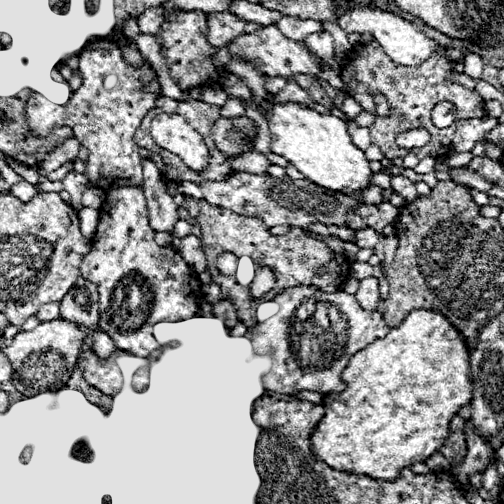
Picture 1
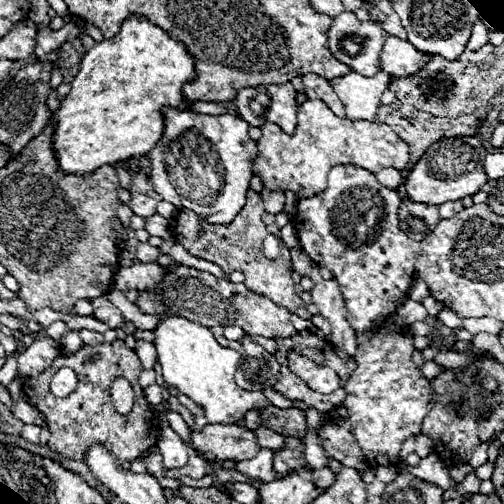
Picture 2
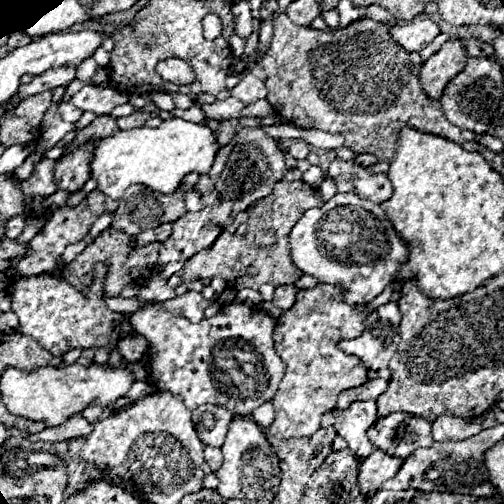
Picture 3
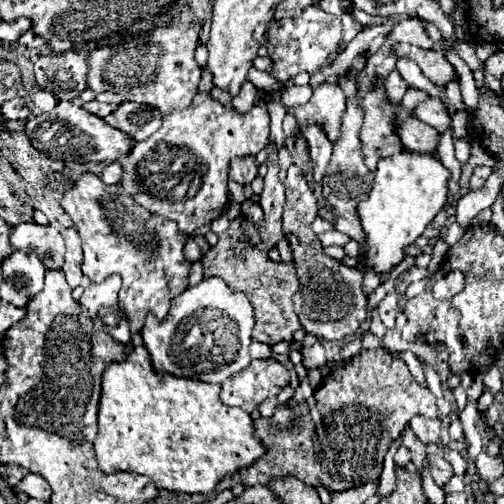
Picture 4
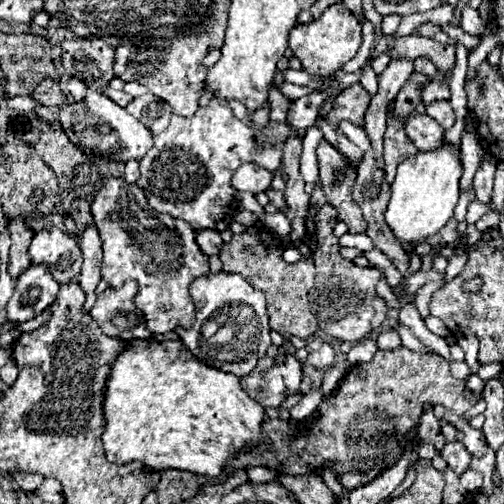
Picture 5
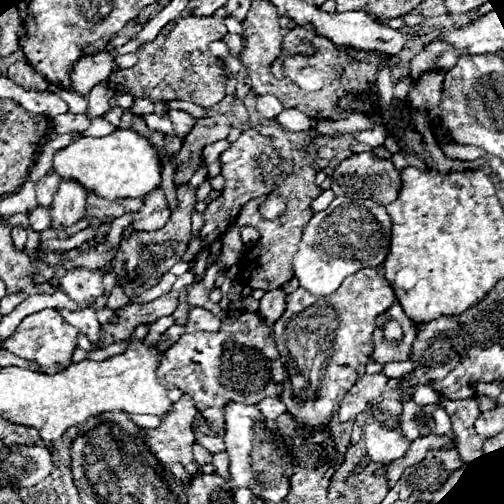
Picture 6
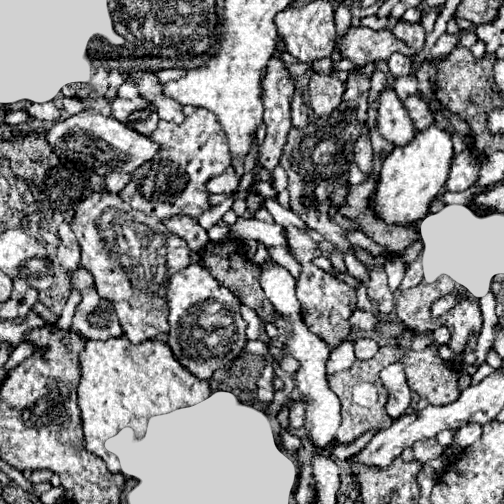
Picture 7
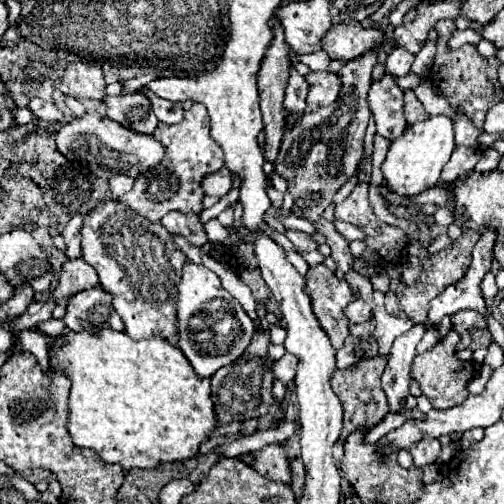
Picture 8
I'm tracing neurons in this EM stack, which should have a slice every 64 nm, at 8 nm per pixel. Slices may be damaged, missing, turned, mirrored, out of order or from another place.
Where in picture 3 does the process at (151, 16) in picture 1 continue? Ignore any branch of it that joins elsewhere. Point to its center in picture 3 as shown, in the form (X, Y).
(14, 226)

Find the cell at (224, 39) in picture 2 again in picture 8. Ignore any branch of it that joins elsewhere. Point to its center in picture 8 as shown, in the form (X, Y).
(24, 423)

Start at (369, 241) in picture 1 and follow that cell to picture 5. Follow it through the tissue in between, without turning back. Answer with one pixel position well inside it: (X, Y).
(322, 358)

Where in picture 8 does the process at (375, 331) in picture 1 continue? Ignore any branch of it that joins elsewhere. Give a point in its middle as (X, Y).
(214, 331)

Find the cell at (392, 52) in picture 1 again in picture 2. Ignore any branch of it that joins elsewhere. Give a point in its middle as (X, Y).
(143, 494)

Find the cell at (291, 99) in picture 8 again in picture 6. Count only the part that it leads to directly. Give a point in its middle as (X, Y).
(117, 297)

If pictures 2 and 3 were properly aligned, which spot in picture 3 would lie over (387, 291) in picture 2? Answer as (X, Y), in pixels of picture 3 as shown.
(161, 361)

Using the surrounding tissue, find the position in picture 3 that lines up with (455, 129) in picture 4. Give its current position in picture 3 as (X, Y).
(43, 159)

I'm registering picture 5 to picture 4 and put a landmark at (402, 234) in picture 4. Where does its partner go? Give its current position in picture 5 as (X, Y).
(420, 237)

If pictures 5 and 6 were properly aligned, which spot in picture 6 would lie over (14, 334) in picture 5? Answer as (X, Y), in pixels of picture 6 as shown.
(459, 411)

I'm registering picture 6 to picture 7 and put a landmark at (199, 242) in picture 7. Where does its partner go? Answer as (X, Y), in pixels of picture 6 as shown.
(272, 296)

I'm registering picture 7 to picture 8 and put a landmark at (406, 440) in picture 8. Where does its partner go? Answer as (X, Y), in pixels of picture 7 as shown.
(405, 436)

